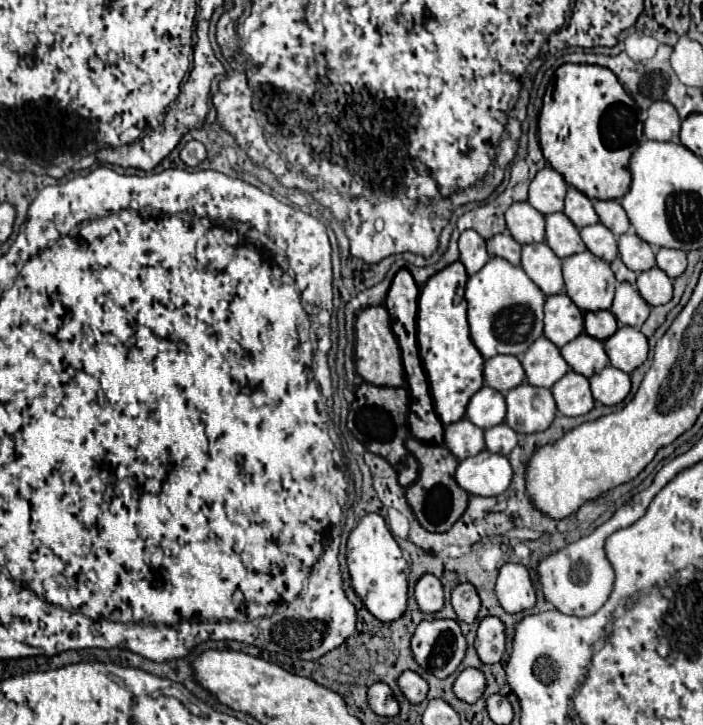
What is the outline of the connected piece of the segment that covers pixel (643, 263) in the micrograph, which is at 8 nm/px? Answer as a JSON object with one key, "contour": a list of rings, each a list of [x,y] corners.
{"contour":[[[633,231],[623,233],[617,243],[619,243],[619,257],[631,271],[641,273],[655,265],[655,255],[651,245],[639,239]]]}

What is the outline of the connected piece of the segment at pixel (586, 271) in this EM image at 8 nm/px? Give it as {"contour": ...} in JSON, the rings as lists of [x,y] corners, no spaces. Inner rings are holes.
{"contour":[[[583,251],[563,259],[565,293],[581,311],[609,309],[615,293],[615,275],[609,263]]]}

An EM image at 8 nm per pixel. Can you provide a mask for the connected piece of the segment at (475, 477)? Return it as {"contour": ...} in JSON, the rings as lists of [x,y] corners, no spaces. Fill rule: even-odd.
{"contour":[[[481,451],[475,457],[459,461],[455,471],[455,481],[469,495],[497,497],[511,483],[513,471],[509,459],[497,453]]]}

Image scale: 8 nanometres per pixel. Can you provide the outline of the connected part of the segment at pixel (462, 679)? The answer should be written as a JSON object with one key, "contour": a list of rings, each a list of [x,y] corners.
{"contour":[[[477,669],[461,671],[453,683],[455,697],[465,703],[475,703],[483,695],[483,689],[485,689],[485,677]]]}

